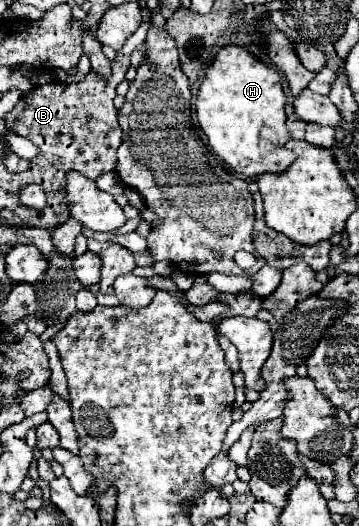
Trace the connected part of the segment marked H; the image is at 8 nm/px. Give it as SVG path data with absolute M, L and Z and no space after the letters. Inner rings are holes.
M226 45L208 65L196 97L196 115L212 151L228 165L246 177L262 173L280 173L296 159L286 151L284 143L290 139L284 125L286 97L282 93L280 73L258 61L246 47Z

